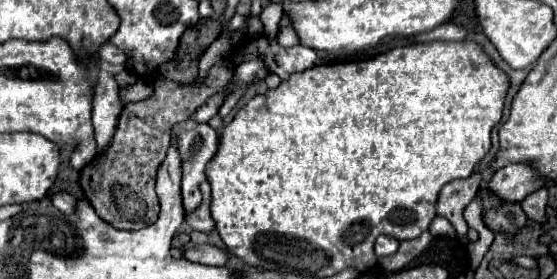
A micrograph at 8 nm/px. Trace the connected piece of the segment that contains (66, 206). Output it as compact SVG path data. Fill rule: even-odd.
M59 192L59 194L53 196L53 206L63 214L73 214L75 206L77 206L77 200L67 192Z

